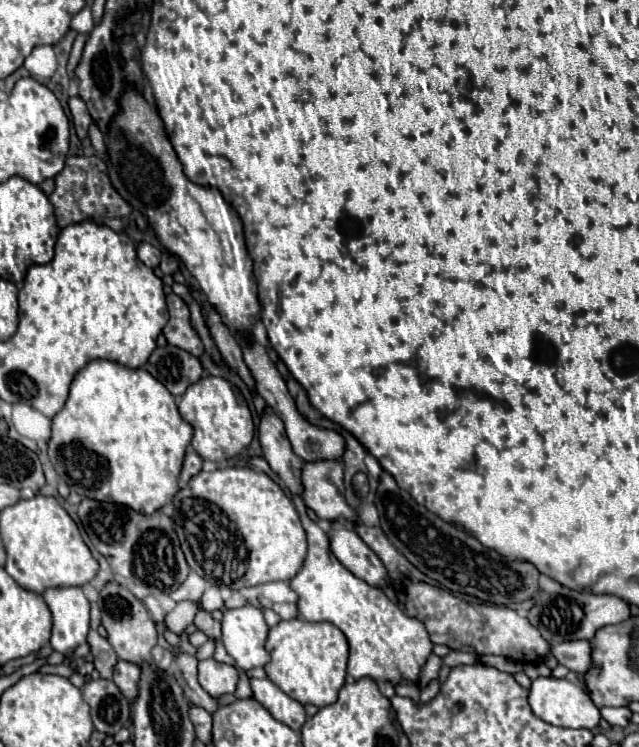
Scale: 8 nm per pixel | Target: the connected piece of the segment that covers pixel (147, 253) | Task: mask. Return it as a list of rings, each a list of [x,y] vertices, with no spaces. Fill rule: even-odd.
[[[140,244],[138,246],[138,258],[146,264],[146,266],[150,266],[150,268],[156,268],[158,264],[160,264],[160,248],[154,248],[152,244]]]

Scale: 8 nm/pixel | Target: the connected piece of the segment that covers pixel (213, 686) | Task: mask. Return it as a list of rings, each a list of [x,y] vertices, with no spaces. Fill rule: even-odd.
[[[214,658],[198,662],[198,682],[210,696],[232,694],[236,690],[240,670],[230,664],[216,662]]]

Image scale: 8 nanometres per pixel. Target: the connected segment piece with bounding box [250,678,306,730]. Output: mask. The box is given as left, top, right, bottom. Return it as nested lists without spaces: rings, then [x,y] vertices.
[[[268,678],[264,680],[250,680],[252,686],[252,696],[280,722],[288,724],[292,730],[300,730],[302,724],[306,722],[306,712],[300,702],[284,694],[278,686],[274,686]]]

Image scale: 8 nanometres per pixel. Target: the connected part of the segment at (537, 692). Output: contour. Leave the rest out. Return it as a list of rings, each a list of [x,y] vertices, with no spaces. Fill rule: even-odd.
[[[536,678],[530,686],[530,708],[536,718],[562,728],[596,728],[600,722],[600,710],[594,706],[592,698],[574,682],[558,678]]]

